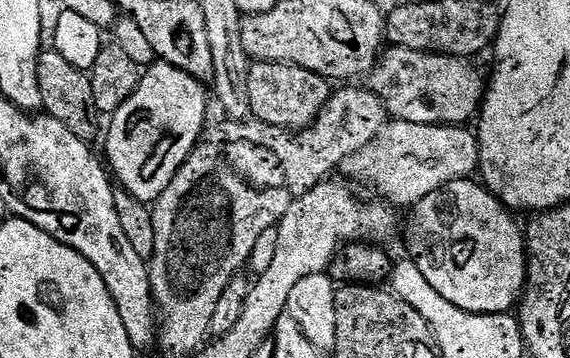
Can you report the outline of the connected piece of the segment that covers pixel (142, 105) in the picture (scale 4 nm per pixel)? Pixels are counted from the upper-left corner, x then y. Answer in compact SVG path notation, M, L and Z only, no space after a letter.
M158 60L154 65L145 67L142 79L138 81L136 92L132 92L127 102L109 119L110 131L106 134L104 158L113 177L119 183L124 184L124 189L136 200L147 204L157 202L164 188L172 184L172 176L176 176L184 160L188 160L188 156L198 145L198 139L202 137L208 126L206 94L208 98L207 87L192 76L188 76L188 72Z

